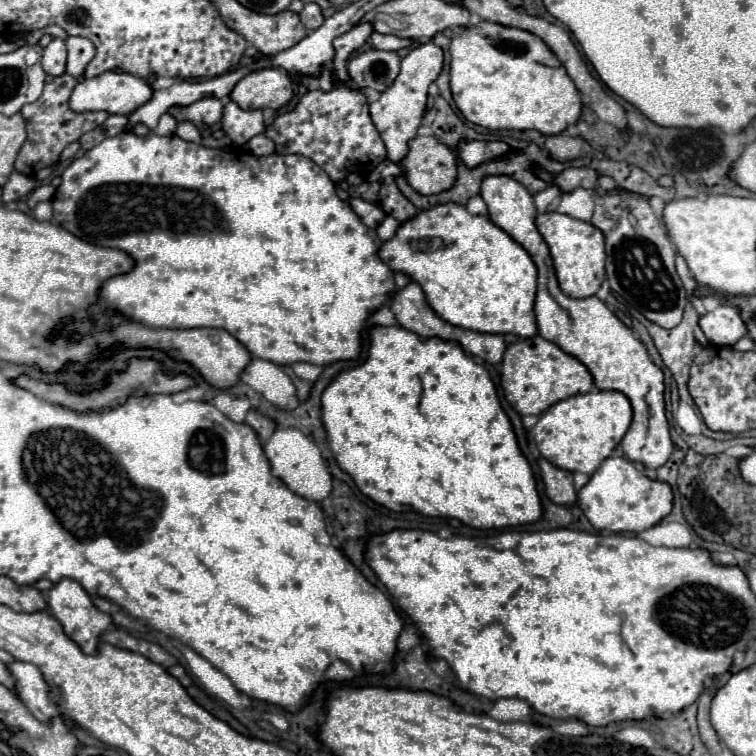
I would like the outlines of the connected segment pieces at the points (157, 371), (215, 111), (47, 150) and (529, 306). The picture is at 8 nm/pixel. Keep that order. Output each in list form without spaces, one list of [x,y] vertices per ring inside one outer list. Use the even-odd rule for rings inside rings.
[[[132,359],[128,363],[126,373],[114,373],[112,375],[112,383],[108,383],[104,389],[100,391],[92,391],[88,395],[78,395],[78,393],[70,393],[66,389],[66,385],[60,383],[44,383],[44,381],[36,381],[30,379],[26,375],[20,375],[16,379],[12,379],[12,383],[16,383],[16,387],[24,387],[26,391],[34,393],[36,397],[44,399],[46,403],[56,403],[60,407],[68,407],[70,411],[76,413],[86,413],[86,411],[106,411],[118,405],[124,405],[130,397],[140,397],[140,395],[154,395],[154,393],[176,393],[182,391],[186,387],[192,387],[194,381],[186,375],[178,375],[178,377],[166,377],[162,371],[162,365],[156,361],[148,361],[148,359]]]
[[[200,99],[200,103],[192,103],[192,107],[172,107],[168,111],[176,121],[190,121],[196,127],[214,125],[222,117],[224,103],[220,99]]]
[[[60,75],[60,77],[54,77],[50,83],[46,83],[44,87],[44,93],[40,95],[40,99],[36,103],[28,103],[22,107],[22,117],[26,121],[26,131],[28,131],[28,137],[18,153],[18,159],[16,159],[16,171],[18,173],[24,173],[24,175],[36,175],[42,167],[46,165],[54,165],[62,153],[62,149],[72,143],[72,141],[78,141],[84,133],[100,127],[106,119],[108,119],[108,113],[104,111],[98,111],[98,113],[74,113],[68,109],[68,97],[72,93],[72,87],[76,85],[78,81],[72,77],[72,75]]]
[[[442,203],[432,209],[420,211],[412,219],[404,221],[396,235],[382,243],[378,251],[380,259],[392,269],[404,273],[408,279],[420,283],[426,293],[430,307],[448,323],[480,333],[514,333],[520,337],[536,335],[534,319],[534,297],[536,297],[536,265],[530,255],[500,227],[496,227],[486,215],[472,215],[464,205]],[[442,237],[448,251],[418,251],[412,247],[414,241]]]

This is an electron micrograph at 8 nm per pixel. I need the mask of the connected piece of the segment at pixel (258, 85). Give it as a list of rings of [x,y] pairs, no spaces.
[[[258,69],[238,81],[230,99],[242,109],[272,109],[280,111],[290,103],[294,85],[288,73],[280,69]]]

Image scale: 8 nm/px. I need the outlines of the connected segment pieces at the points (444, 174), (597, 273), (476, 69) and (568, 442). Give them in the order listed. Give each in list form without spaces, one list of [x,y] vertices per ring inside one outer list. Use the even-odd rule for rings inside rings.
[[[414,137],[408,141],[408,155],[400,161],[400,167],[404,171],[406,181],[422,195],[434,195],[434,193],[442,193],[448,187],[452,187],[454,179],[456,179],[456,155],[444,147],[444,143],[440,143],[436,137]]]
[[[538,213],[536,227],[544,237],[544,241],[548,243],[560,289],[572,299],[584,299],[596,295],[604,279],[604,259],[606,259],[602,233],[590,223],[562,213]]]
[[[482,21],[480,25],[466,27],[456,39],[452,39],[450,55],[450,87],[454,103],[460,113],[474,125],[504,131],[536,129],[544,135],[560,135],[582,115],[582,97],[564,71],[564,65],[560,59],[556,59],[556,55],[552,55],[550,47],[540,37],[528,31]]]
[[[590,391],[574,395],[552,405],[540,415],[530,431],[542,457],[566,471],[582,471],[592,475],[600,463],[620,445],[632,423],[632,405],[620,391]]]

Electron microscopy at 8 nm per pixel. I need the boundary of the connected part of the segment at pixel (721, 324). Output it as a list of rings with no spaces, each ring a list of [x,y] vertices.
[[[718,305],[714,311],[700,317],[700,327],[706,339],[714,345],[734,345],[748,335],[748,327],[740,319],[740,309],[734,305]]]

